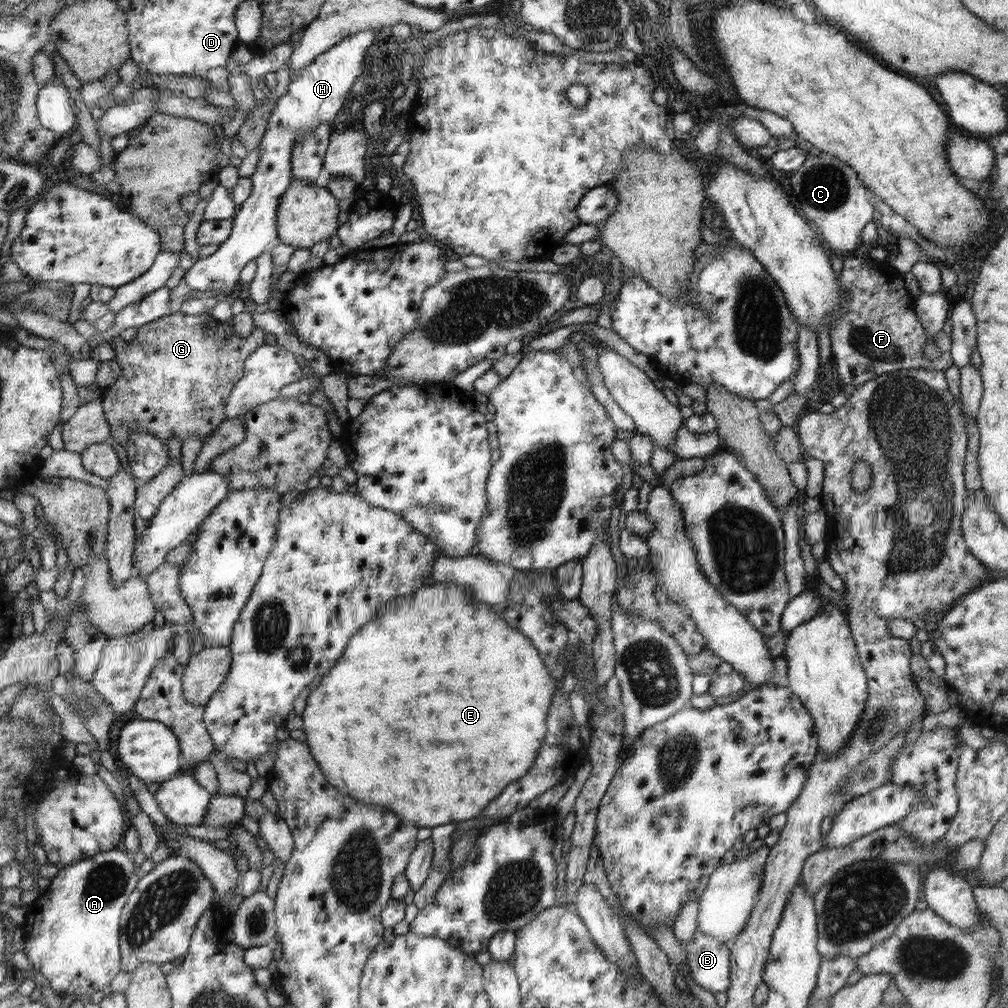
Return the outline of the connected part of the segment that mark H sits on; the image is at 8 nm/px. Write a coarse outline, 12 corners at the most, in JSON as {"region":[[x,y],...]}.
{"region":[[378,30],[298,70],[258,146],[230,236],[183,276],[224,290],[278,241],[298,135],[348,107]]}

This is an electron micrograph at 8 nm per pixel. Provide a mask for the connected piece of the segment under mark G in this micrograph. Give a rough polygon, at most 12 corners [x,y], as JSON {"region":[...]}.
{"region":[[181,311],[110,341],[103,411],[125,446],[203,442],[265,344]]}

